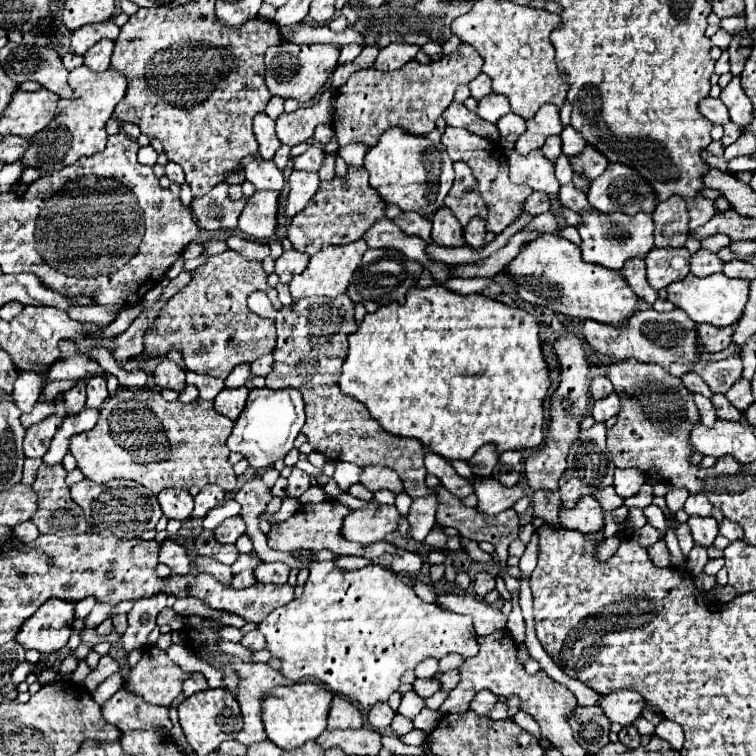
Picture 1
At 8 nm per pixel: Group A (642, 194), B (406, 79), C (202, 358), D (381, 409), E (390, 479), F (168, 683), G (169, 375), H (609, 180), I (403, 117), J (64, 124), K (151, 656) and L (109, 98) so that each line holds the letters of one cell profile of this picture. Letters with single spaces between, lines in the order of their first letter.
A H
B I
C
D
E
F K
G
J L

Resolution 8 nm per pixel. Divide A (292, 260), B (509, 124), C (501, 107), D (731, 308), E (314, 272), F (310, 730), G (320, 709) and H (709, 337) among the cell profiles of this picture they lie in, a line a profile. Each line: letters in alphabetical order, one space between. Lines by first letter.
A
B
C
D
E
F G
H

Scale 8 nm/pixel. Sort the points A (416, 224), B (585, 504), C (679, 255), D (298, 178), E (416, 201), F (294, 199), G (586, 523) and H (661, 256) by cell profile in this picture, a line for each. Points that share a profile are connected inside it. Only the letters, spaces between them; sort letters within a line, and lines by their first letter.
A
B G
C H
D F
E

